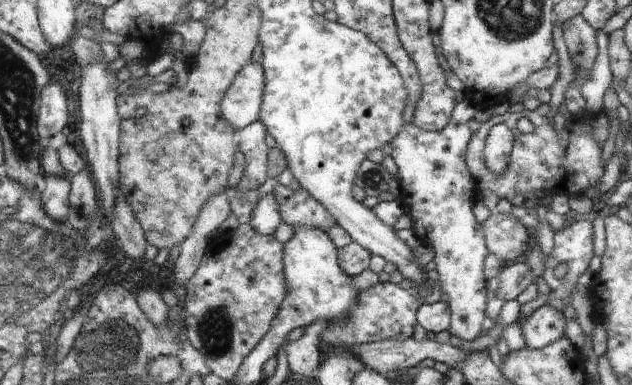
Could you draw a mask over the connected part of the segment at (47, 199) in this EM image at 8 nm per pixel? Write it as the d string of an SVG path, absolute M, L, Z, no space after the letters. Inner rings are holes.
M47 175L44 178L44 187L40 192L42 203L46 213L58 223L67 223L71 191L72 181L68 177Z

